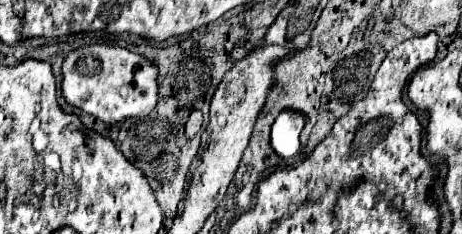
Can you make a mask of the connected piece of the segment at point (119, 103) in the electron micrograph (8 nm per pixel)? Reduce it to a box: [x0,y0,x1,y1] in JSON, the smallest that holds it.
[62,44,158,123]

